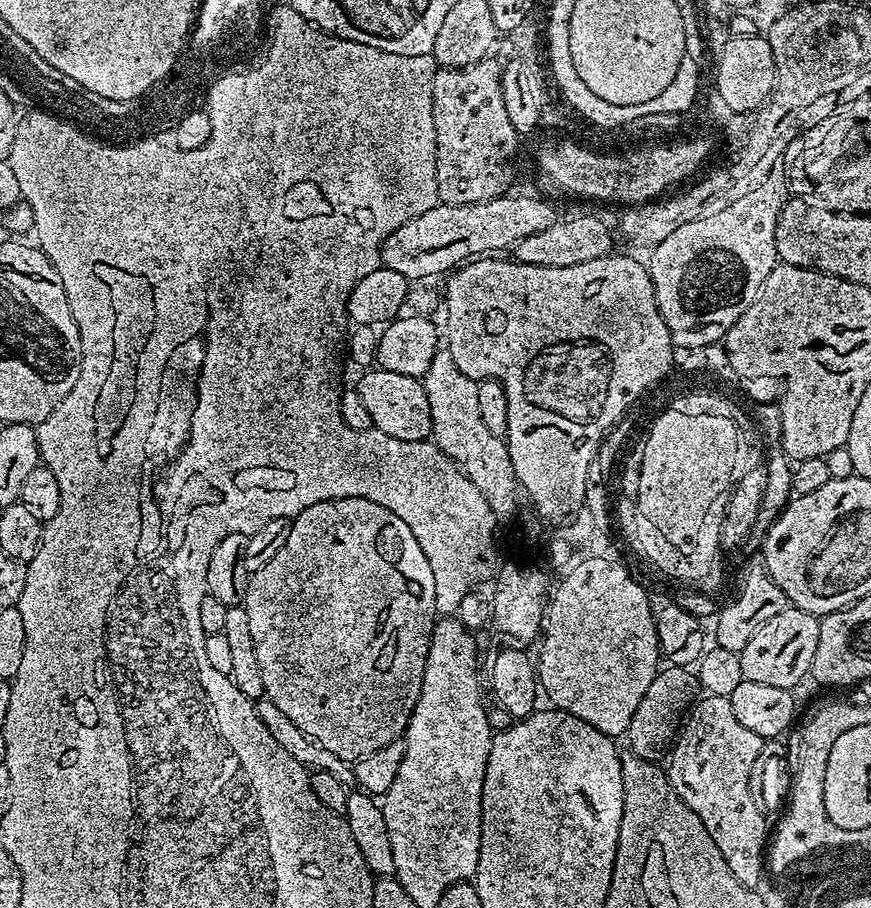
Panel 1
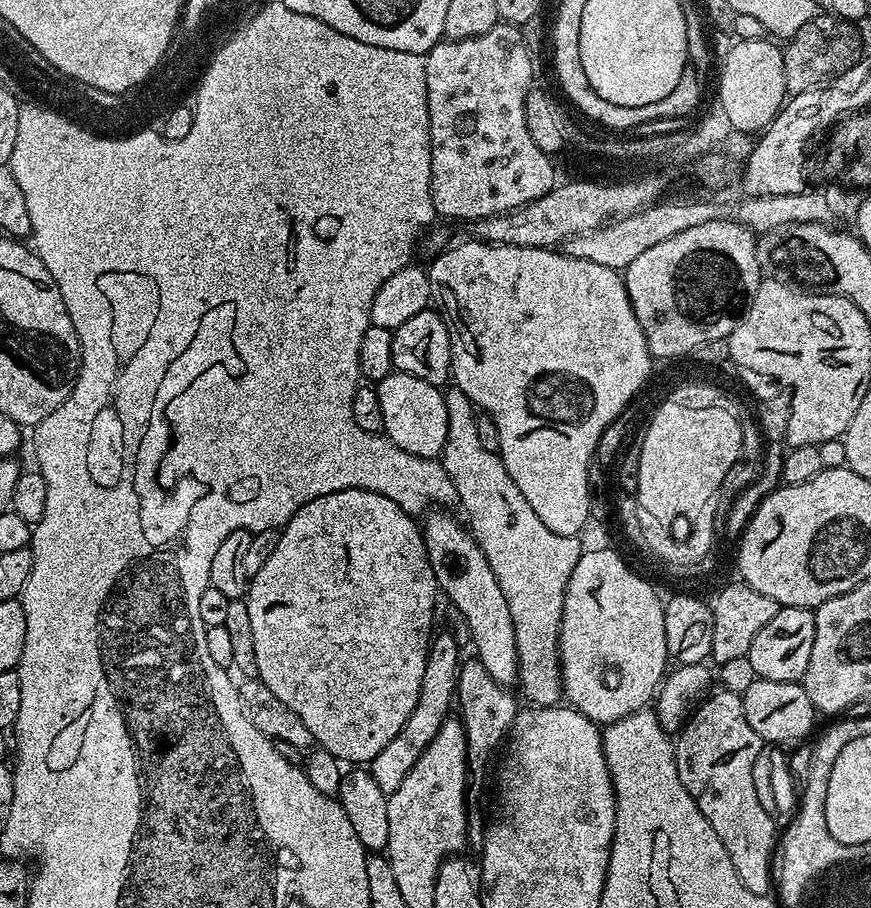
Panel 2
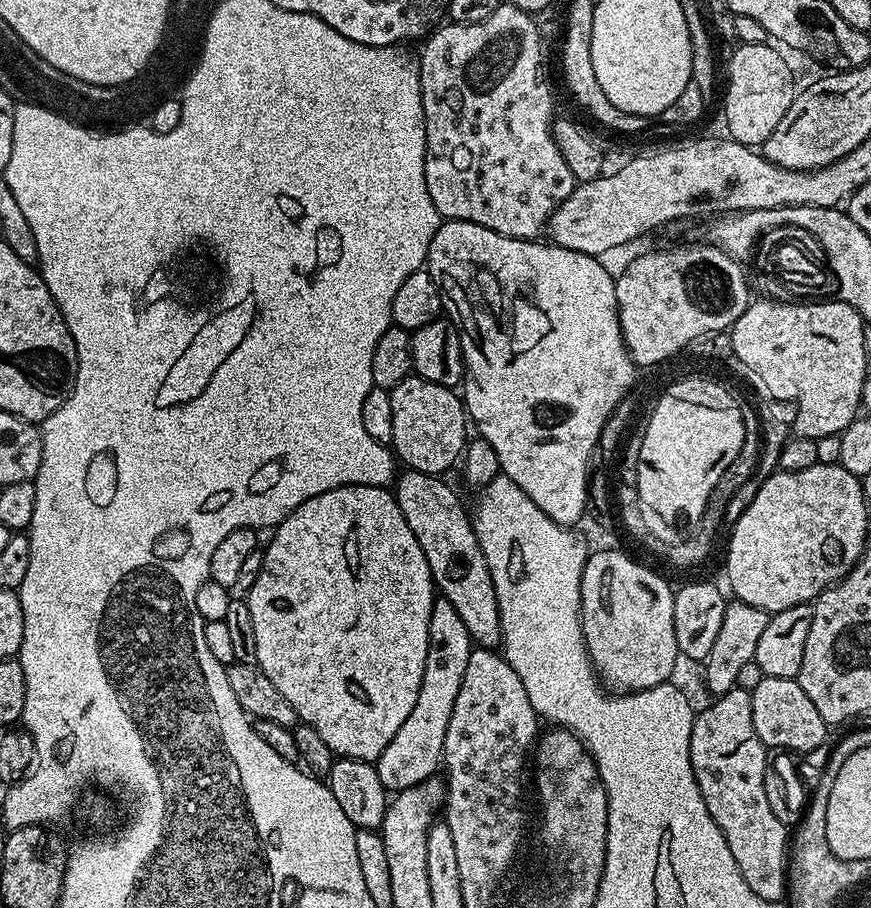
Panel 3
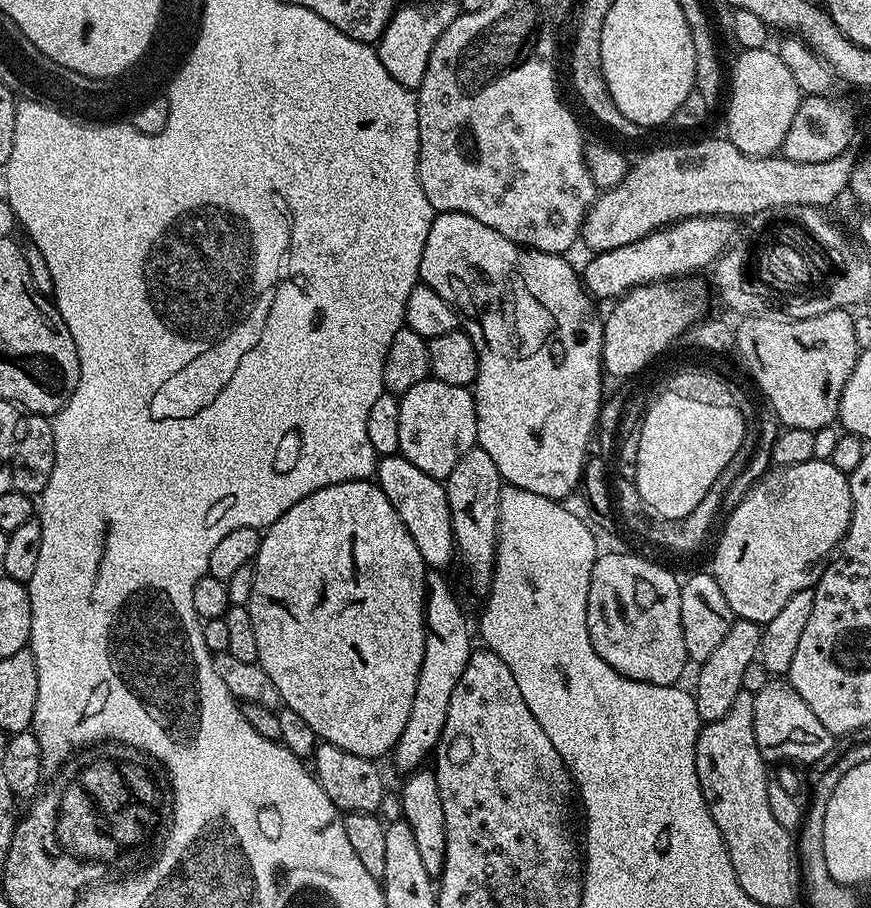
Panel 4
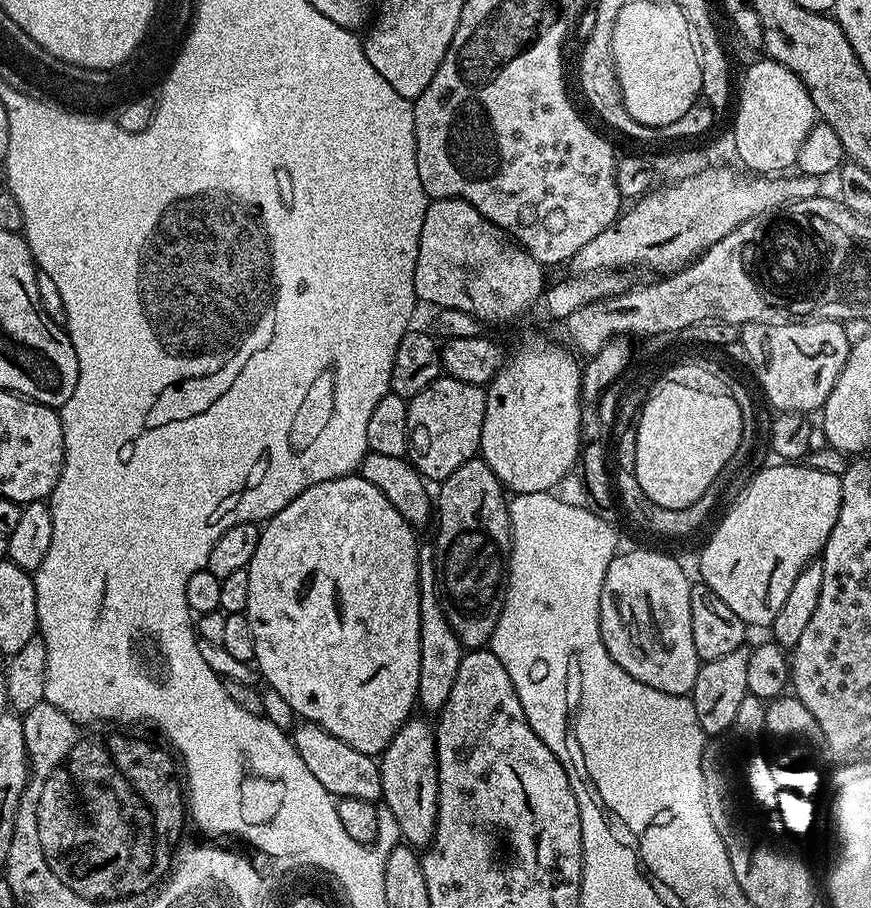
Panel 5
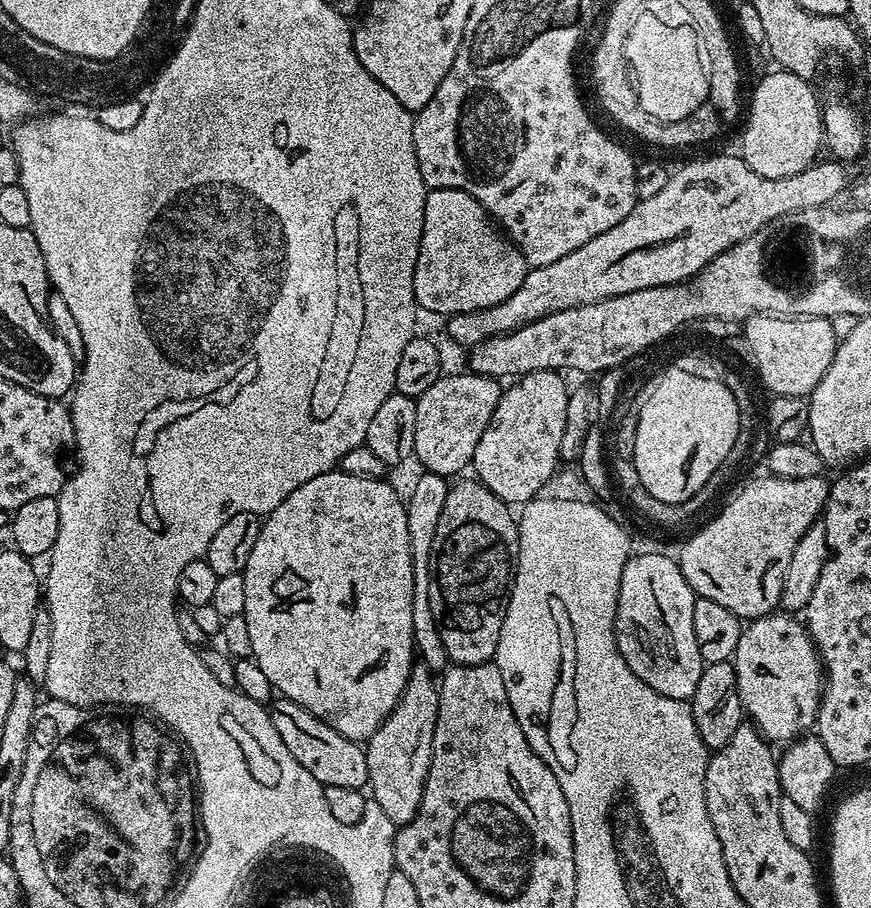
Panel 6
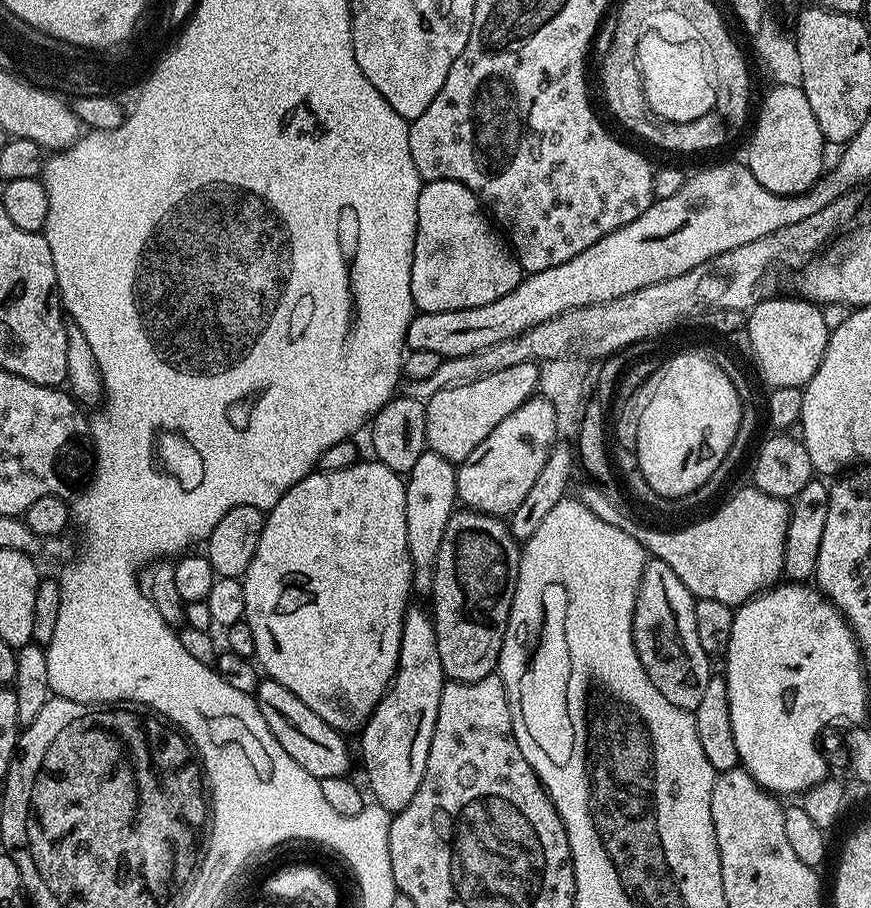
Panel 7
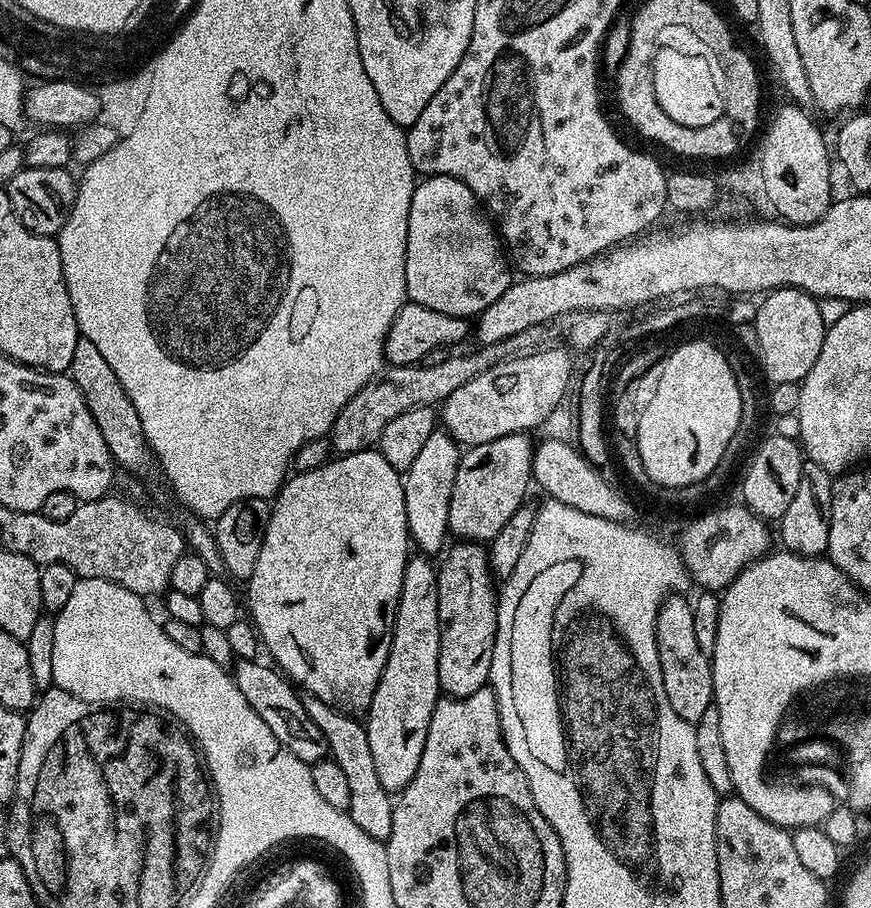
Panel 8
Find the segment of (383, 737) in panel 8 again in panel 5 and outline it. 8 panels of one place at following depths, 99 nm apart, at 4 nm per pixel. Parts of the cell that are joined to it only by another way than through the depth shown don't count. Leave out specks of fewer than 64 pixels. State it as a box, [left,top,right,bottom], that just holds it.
[378,718,436,850]

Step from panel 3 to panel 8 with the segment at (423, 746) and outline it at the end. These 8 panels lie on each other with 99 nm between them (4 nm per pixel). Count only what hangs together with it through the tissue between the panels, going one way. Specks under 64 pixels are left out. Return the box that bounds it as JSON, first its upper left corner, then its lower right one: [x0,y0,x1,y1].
[403,430,462,558]

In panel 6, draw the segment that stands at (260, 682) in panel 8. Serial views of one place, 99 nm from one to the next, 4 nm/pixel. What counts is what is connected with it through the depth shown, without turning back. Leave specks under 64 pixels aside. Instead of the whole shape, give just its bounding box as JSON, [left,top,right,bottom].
[270,698,368,789]

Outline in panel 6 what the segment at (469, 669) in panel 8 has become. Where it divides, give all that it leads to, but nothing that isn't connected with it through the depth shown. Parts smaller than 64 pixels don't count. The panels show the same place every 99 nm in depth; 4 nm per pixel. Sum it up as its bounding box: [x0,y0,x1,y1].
[430,478,520,666]

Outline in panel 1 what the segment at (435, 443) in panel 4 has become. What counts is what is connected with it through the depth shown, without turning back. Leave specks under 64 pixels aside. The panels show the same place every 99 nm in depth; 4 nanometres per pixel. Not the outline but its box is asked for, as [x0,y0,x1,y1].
[354,367,431,442]

